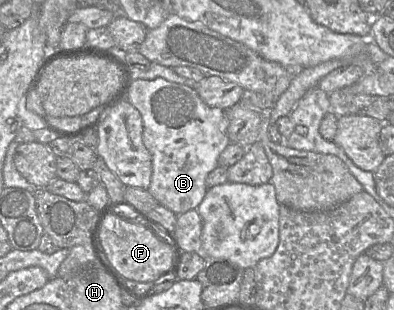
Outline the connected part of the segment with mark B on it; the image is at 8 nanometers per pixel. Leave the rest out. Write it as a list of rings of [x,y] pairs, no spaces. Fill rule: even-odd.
[[[161,77],[134,80],[127,99],[142,116],[143,142],[152,156],[151,183],[147,190],[176,215],[197,209],[207,192],[206,178],[218,166],[219,155],[230,143],[226,111],[205,104],[195,89]]]

